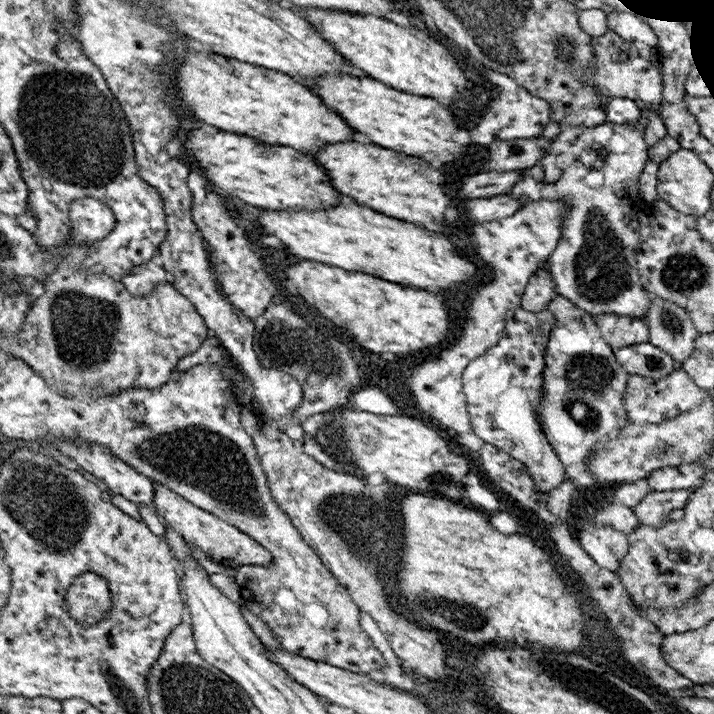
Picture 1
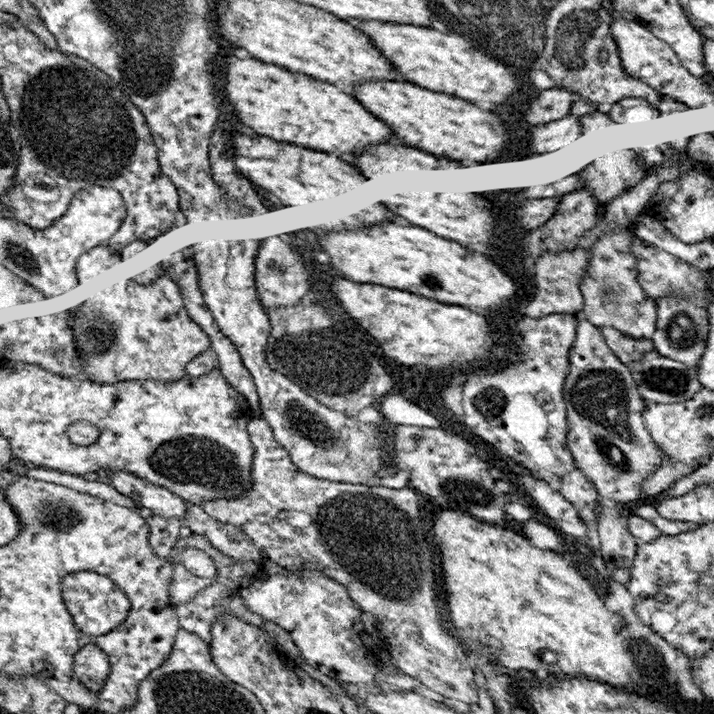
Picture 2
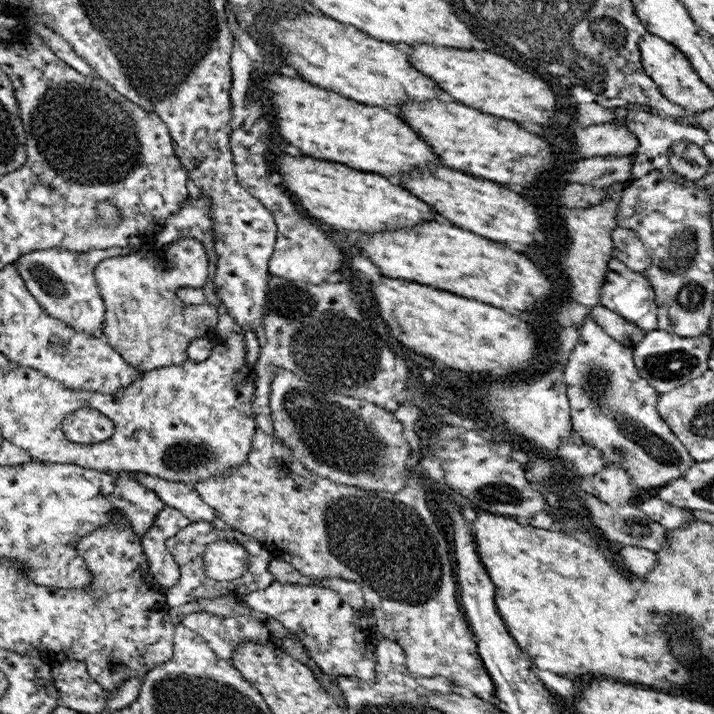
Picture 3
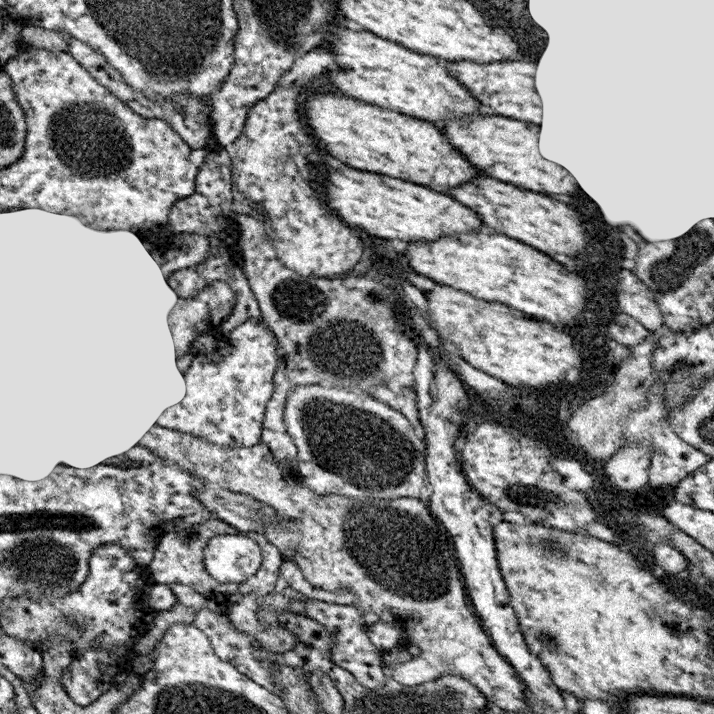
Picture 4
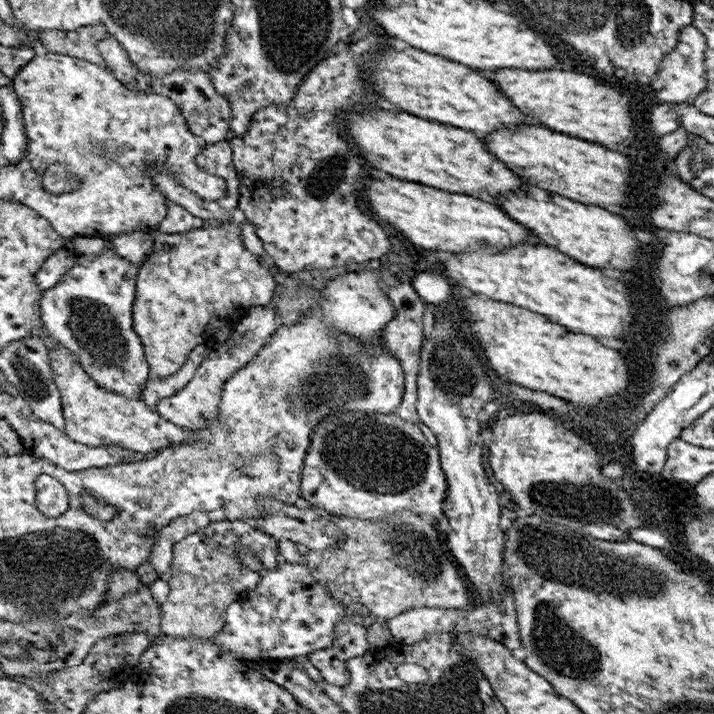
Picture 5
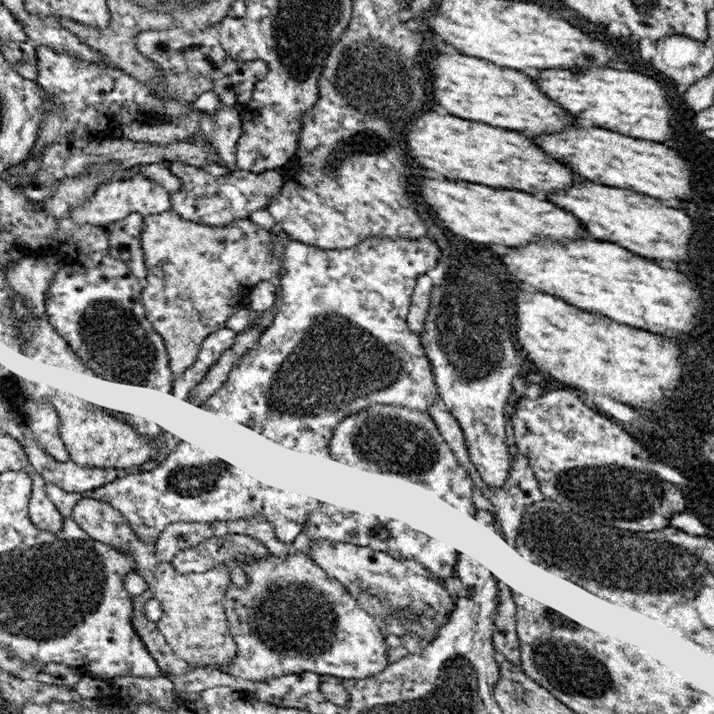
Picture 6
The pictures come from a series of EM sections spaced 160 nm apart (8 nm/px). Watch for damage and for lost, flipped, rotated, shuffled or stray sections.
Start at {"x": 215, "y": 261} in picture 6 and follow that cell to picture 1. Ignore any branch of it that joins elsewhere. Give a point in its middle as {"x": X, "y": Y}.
{"x": 87, "y": 333}

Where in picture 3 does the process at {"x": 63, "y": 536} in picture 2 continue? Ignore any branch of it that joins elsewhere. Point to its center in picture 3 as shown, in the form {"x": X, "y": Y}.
{"x": 120, "y": 627}

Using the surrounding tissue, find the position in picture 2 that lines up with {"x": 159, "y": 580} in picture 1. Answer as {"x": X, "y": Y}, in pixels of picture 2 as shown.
{"x": 160, "y": 582}

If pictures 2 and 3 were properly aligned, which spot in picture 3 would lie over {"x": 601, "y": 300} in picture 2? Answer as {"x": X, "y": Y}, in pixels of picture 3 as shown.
{"x": 596, "y": 284}

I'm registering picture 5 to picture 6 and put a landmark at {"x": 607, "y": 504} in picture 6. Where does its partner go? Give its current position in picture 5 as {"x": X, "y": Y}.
{"x": 601, "y": 517}

